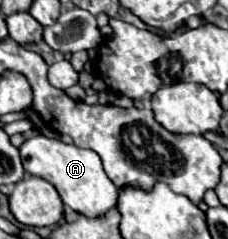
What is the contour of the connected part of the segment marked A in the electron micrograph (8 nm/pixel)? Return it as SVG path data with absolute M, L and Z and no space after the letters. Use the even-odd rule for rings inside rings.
M40 135L40 137L30 137L22 143L20 157L22 157L24 171L50 181L60 193L64 205L68 205L70 209L86 217L94 217L116 207L118 189L104 173L102 161L92 149L82 149L76 147L74 143L64 143L60 139L50 139Z

